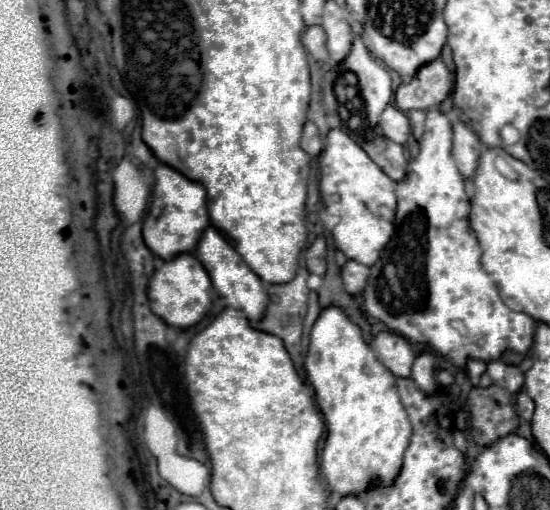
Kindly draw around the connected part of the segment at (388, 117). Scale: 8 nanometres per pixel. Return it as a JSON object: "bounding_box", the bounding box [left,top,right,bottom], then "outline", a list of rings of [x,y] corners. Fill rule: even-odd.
{"bounding_box":[379,106,411,144],"outline":[[[387,106],[381,114],[381,120],[379,120],[379,126],[381,126],[381,132],[385,138],[397,142],[397,144],[405,144],[409,134],[411,134],[411,124],[409,124],[409,118],[405,112],[401,112],[399,108],[395,106]]]}

